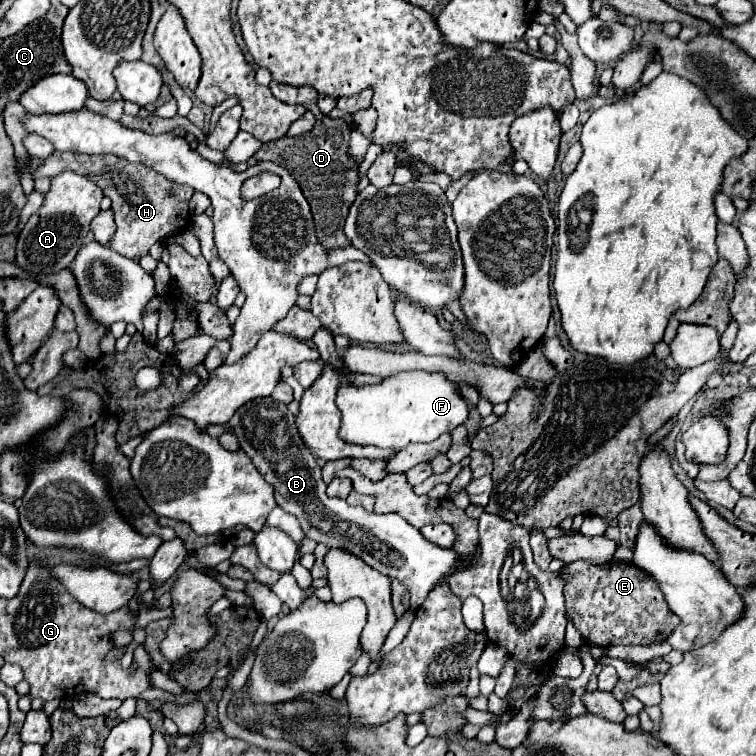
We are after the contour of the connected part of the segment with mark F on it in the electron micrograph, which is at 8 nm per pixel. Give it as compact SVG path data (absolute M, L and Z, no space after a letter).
M401 372L371 386L341 382L335 404L341 410L341 440L359 446L389 448L393 452L399 452L411 442L433 442L443 432L451 432L463 424L469 414L457 388L443 374L427 372Z

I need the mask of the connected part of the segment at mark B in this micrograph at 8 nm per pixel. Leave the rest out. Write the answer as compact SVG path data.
M271 396L249 400L225 426L211 426L207 430L213 438L219 438L223 432L233 432L237 436L241 450L251 458L259 474L275 488L277 504L299 520L307 538L323 542L327 548L351 552L381 574L397 578L411 594L411 608L423 604L435 582L445 582L457 572L457 554L449 548L435 548L431 542L423 540L421 532L407 524L399 514L367 512L363 506L349 506L341 498L329 498L325 494L321 468L311 452L303 448L303 440L299 440L295 428L295 416L285 404L279 404Z

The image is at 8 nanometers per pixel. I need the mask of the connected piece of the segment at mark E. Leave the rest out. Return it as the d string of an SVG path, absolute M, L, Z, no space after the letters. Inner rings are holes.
M573 562L565 566L565 604L567 604L567 616L577 626L577 630L583 634L583 640L593 646L637 646L637 644L653 644L663 642L679 624L679 616L673 614L667 606L667 600L663 592L659 590L659 584L641 568L637 568L631 562L609 562L609 564L589 564L589 562Z

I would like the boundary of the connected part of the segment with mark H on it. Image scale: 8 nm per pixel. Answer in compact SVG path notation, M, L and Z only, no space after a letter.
M53 152L45 160L39 160L35 156L29 156L27 162L17 160L19 176L23 172L29 172L29 174L33 174L33 178L41 178L41 176L53 178L53 176L57 176L63 170L71 170L75 174L87 176L89 180L93 180L103 190L105 196L111 198L111 202L113 202L111 210L115 214L115 224L117 224L117 234L111 240L111 248L115 252L127 256L127 258L141 258L141 256L145 256L149 252L149 248L157 240L163 240L169 232L177 232L177 230L183 230L187 226L187 202L193 196L193 188L177 186L171 180L167 180L163 174L159 174L159 172L155 172L155 170L143 166L143 164L133 164L133 162L127 162L125 158L111 156L111 154L109 156L87 156L87 154L75 154L75 152Z

